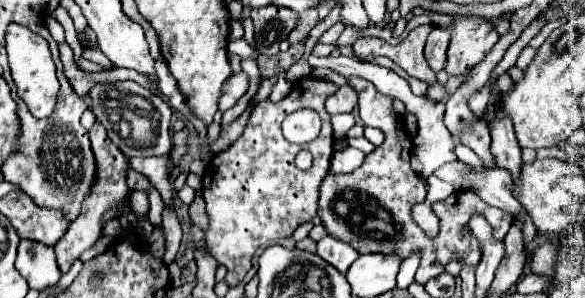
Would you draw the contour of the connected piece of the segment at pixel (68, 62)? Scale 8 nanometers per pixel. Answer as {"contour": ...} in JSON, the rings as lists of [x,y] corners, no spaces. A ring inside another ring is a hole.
{"contour":[[[61,43],[59,51],[61,51],[61,61],[63,61],[63,67],[65,67],[65,75],[67,75],[69,83],[73,85],[73,89],[77,91],[77,95],[83,97],[93,85],[101,83],[99,73],[87,73],[87,71],[77,67],[73,51],[71,51],[71,47],[67,43]]]}

